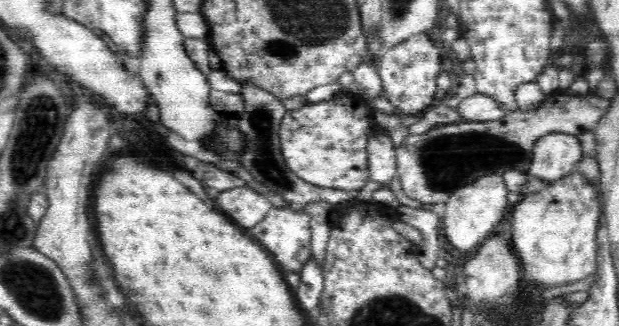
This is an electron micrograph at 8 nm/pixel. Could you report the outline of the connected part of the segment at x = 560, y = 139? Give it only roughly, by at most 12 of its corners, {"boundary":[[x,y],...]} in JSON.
{"boundary":[[562,132],[534,146],[529,174],[551,183],[583,158],[579,139]]}

